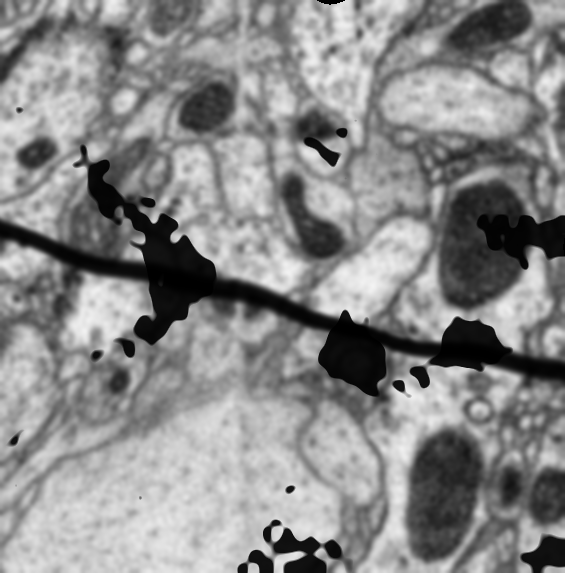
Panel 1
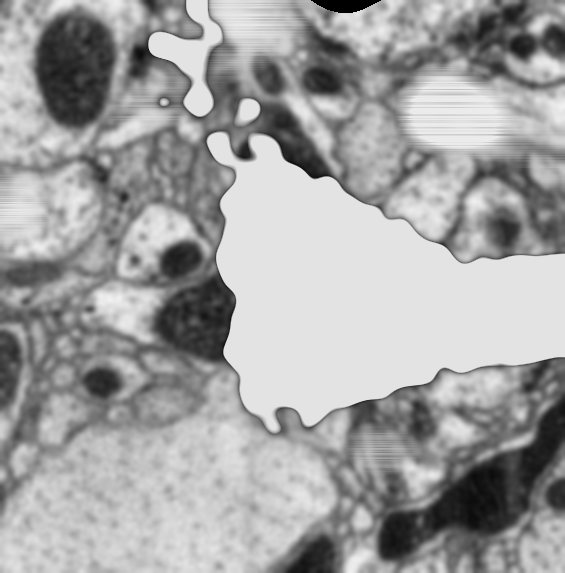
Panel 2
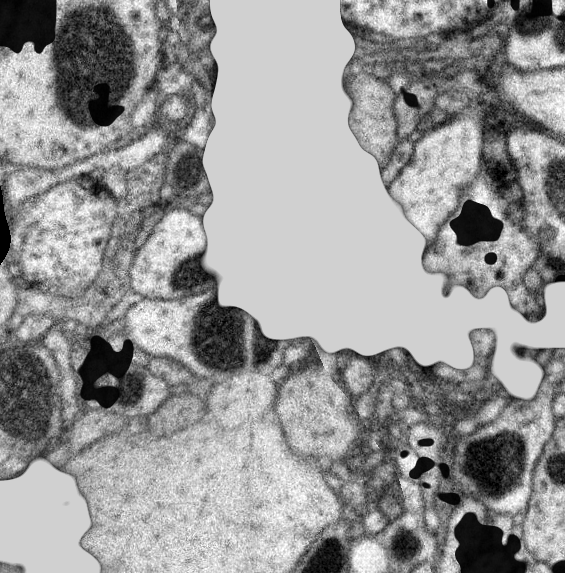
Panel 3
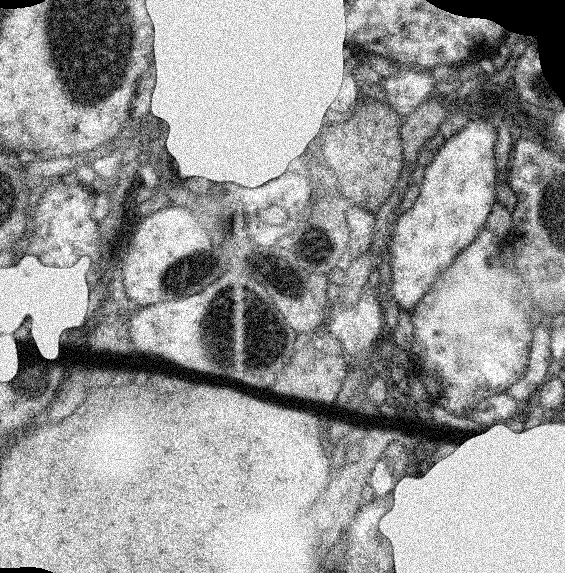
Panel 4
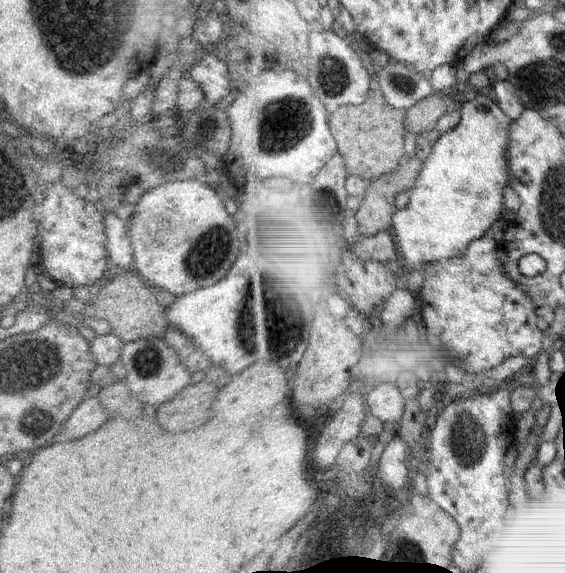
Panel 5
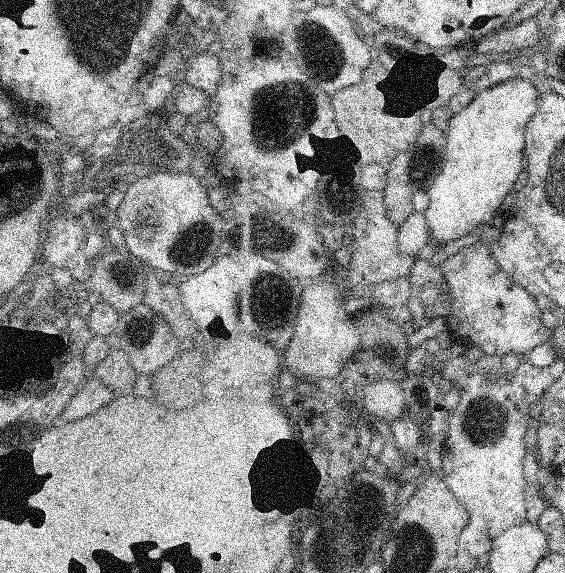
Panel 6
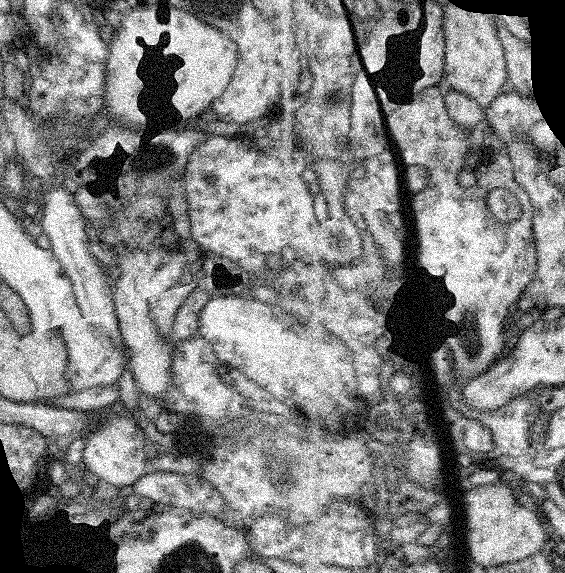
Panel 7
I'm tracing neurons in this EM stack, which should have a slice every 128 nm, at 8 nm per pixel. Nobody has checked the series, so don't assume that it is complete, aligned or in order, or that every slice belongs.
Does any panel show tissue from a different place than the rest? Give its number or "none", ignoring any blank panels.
7

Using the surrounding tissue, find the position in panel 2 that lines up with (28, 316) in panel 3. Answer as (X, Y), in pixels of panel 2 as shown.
(14, 292)

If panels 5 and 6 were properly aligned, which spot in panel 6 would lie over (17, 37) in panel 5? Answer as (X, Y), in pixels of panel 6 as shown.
(36, 52)

